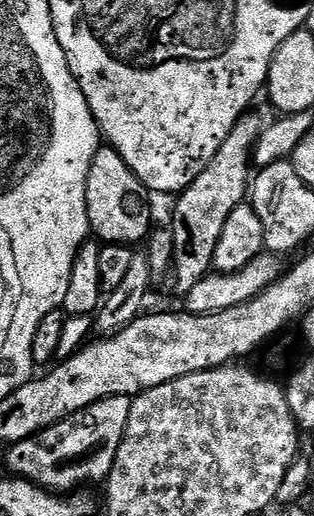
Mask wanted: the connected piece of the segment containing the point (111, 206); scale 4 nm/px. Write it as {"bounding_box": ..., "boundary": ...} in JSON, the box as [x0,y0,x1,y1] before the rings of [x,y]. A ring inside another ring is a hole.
{"bounding_box":[85,147,153,246],"boundary":[[[100,147],[95,152],[85,187],[85,203],[87,218],[91,224],[90,232],[100,242],[108,245],[138,246],[138,241],[142,242],[153,229],[151,205],[147,202],[147,197],[149,198],[147,186],[140,183],[135,172],[115,149]]]}

